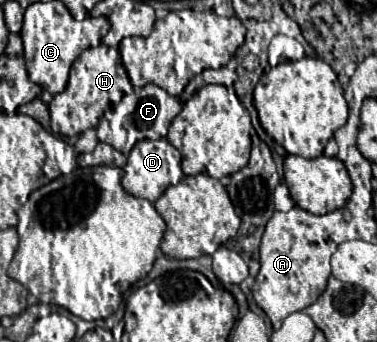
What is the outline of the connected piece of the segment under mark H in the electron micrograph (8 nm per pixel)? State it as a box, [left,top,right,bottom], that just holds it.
[48,44,133,136]

